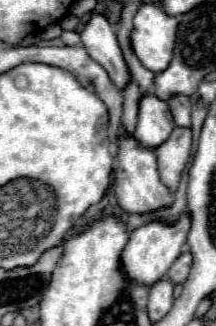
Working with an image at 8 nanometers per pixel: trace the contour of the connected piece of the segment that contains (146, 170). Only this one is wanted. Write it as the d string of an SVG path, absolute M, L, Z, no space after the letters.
M120 134L118 146L116 146L116 172L114 172L114 196L118 200L118 206L130 214L140 214L148 210L156 210L160 206L166 206L172 202L170 190L160 182L158 178L158 164L156 164L156 152L152 148L142 146L134 136Z

